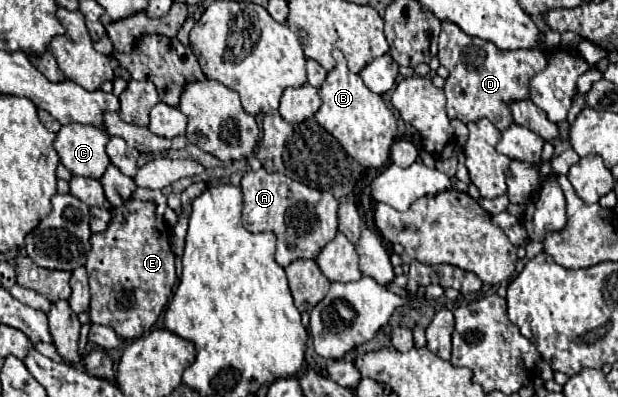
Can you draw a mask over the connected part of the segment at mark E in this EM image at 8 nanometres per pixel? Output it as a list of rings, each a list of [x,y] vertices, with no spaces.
[[[131,200],[123,204],[123,208],[113,210],[113,220],[105,232],[91,236],[91,252],[85,264],[89,272],[89,288],[91,288],[91,306],[89,318],[93,324],[103,324],[115,330],[115,334],[123,340],[133,340],[151,330],[157,322],[161,310],[167,304],[171,288],[177,280],[175,276],[175,256],[169,246],[169,228],[157,226],[157,214],[153,202]]]

